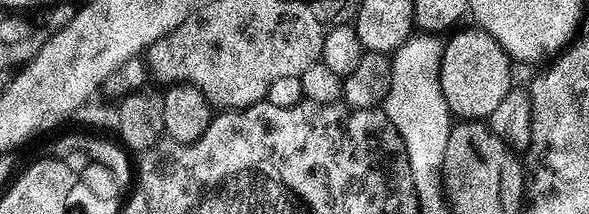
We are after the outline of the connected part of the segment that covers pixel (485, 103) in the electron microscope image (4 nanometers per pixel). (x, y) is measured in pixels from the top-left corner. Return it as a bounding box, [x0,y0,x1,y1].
[439,26,513,122]

